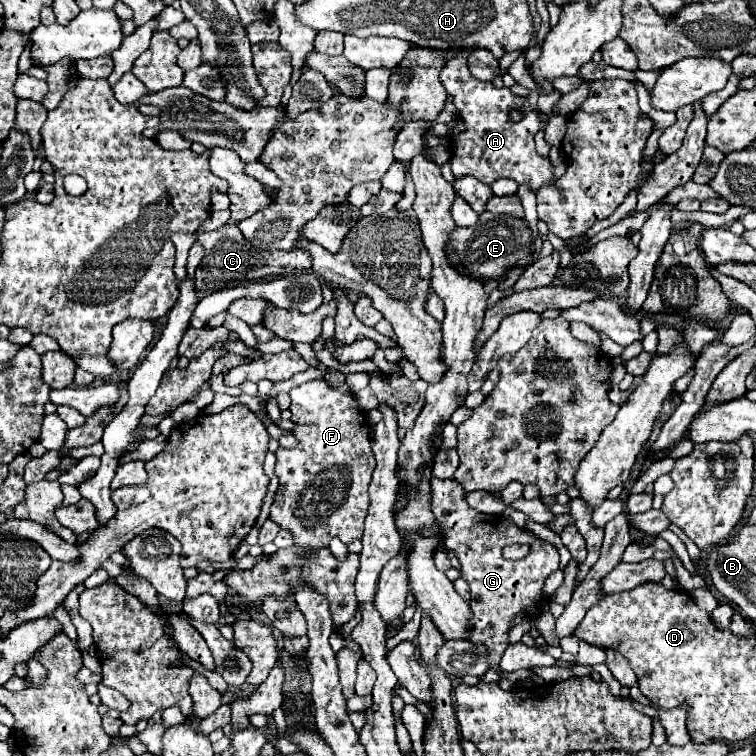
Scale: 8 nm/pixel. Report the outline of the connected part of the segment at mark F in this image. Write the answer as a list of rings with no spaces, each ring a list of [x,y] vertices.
[[[324,378],[308,380],[290,390],[290,410],[296,422],[294,436],[298,438],[298,448],[276,450],[276,476],[280,478],[280,488],[276,500],[270,508],[270,518],[278,522],[284,530],[294,534],[294,544],[300,548],[324,548],[330,538],[340,538],[346,544],[362,538],[362,524],[368,512],[368,484],[374,472],[374,454],[370,448],[370,424],[366,414],[360,412],[354,394],[344,394],[326,384]]]

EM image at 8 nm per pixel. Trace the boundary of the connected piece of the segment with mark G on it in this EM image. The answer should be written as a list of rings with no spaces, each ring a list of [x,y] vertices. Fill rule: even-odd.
[[[436,476],[430,478],[432,484],[432,512],[442,528],[442,538],[446,550],[452,550],[460,560],[460,574],[470,584],[472,600],[472,618],[468,624],[468,638],[472,642],[484,642],[490,650],[490,668],[496,670],[502,652],[508,648],[508,630],[510,618],[518,612],[526,612],[528,616],[536,616],[538,608],[544,602],[542,586],[544,580],[558,570],[560,556],[558,548],[550,542],[536,540],[510,524],[504,516],[486,516],[482,512],[474,512],[468,508],[464,500],[464,488],[456,480],[440,480]],[[510,544],[528,544],[528,556],[520,560],[506,560],[502,550]]]

